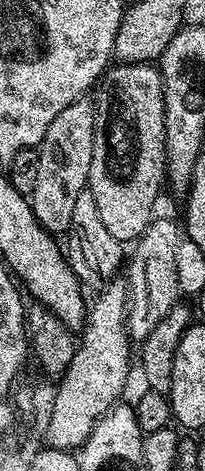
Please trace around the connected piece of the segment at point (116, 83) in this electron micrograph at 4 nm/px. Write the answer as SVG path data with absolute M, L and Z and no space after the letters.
M114 63L102 75L95 95L94 153L87 190L95 198L99 218L107 225L107 231L122 242L136 242L144 236L155 219L153 207L157 195L166 181L165 174L165 91L160 71L152 63Z

